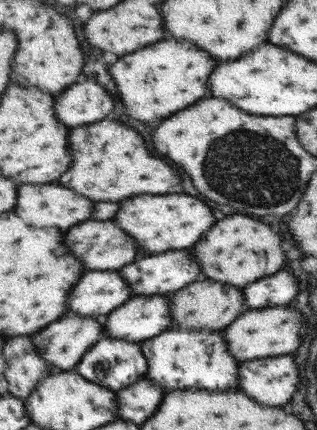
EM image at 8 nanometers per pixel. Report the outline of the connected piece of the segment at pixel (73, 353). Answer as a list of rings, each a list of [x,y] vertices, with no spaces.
[[[69,311],[60,320],[51,322],[51,325],[39,330],[33,337],[33,341],[45,362],[49,361],[53,368],[62,372],[75,368],[83,355],[103,338],[105,335],[100,319],[95,317],[82,318],[81,315]]]

